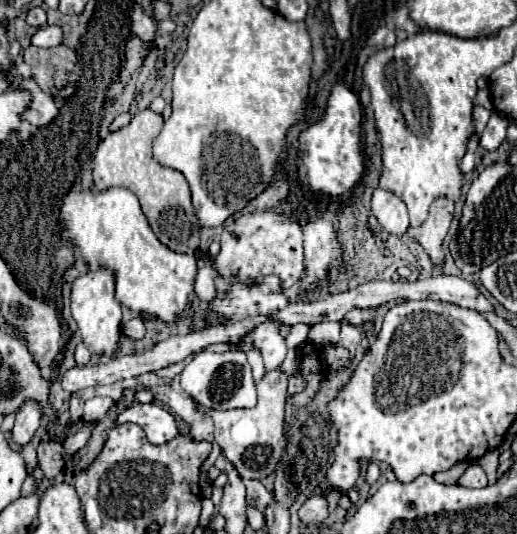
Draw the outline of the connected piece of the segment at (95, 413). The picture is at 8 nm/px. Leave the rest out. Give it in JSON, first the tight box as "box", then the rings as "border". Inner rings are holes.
{"box":[86,397,116,421],"border":[[[106,397],[106,399],[90,399],[88,405],[86,405],[86,419],[94,419],[94,421],[100,421],[104,419],[104,415],[110,411],[110,407],[114,405],[116,401]]]}

